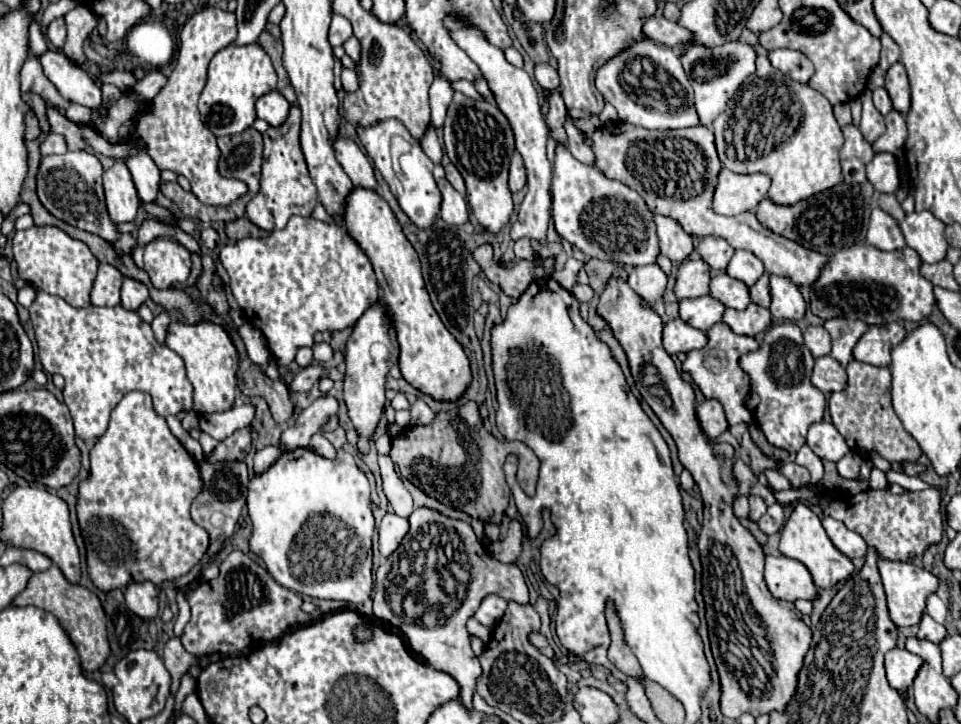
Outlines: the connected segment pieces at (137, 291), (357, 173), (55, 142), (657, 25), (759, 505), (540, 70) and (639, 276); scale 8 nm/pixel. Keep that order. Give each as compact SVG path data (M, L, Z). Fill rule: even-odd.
M124 277L124 285L122 285L122 307L128 311L138 311L140 305L144 305L148 301L148 289L146 285Z
M338 137L334 149L336 149L338 163L342 165L346 175L352 179L354 187L372 189L372 191L378 189L378 179L374 175L374 167L354 141Z
M50 133L48 139L40 145L40 151L42 151L44 157L46 157L46 155L52 155L52 153L64 153L64 151L66 151L66 141L64 141L62 135Z
M656 15L652 19L646 21L644 25L644 33L656 41L656 43L662 43L662 45L668 45L668 47L678 47L680 43L688 43L688 39L692 39L692 31L680 27L678 23L672 23L668 21L666 17L662 15Z
M750 495L750 521L758 521L766 511L766 501L758 495Z
M536 65L534 75L536 75L536 81L540 83L540 87L544 87L544 89L560 85L560 77L558 77L556 69L552 69L550 65Z
M658 265L632 267L628 273L628 285L640 295L646 307L652 307L666 291L666 275Z

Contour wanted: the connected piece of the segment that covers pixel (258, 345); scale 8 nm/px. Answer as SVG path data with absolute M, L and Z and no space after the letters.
M246 323L246 325L242 325L238 329L238 333L240 333L240 337L242 337L244 345L246 345L246 353L248 353L250 361L256 363L256 365L260 365L260 367L268 365L270 351L268 351L264 335L260 335L260 329L256 329L256 327L252 327L252 325Z

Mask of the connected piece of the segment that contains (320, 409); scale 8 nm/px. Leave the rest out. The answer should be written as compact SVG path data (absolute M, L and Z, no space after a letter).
M324 395L318 397L310 407L306 407L296 423L292 427L288 427L280 441L286 445L288 451L294 451L298 447L308 447L310 439L320 433L324 429L324 425L328 423L330 417L334 417L338 413L338 401L332 395Z

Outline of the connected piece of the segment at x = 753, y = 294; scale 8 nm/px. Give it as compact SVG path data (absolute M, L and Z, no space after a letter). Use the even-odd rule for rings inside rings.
M764 273L758 283L750 287L750 299L760 307L768 307L768 303L772 303L772 297L768 295L768 273Z

